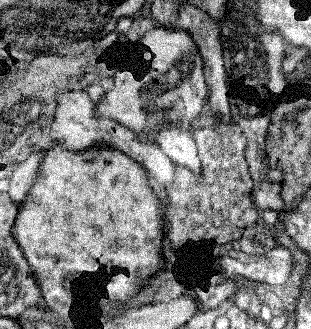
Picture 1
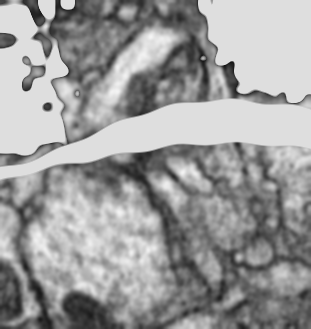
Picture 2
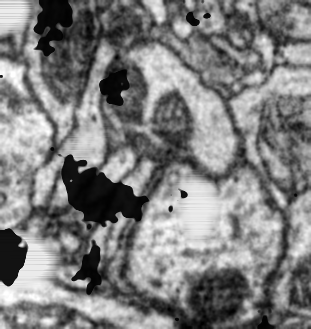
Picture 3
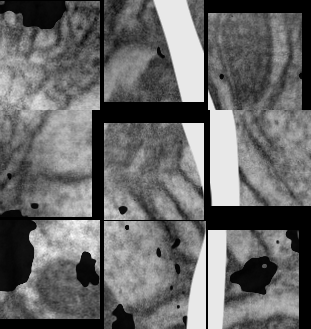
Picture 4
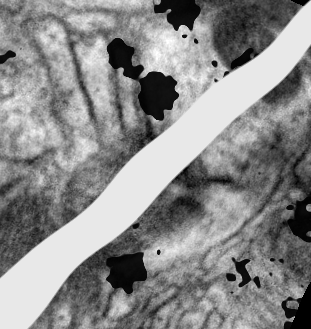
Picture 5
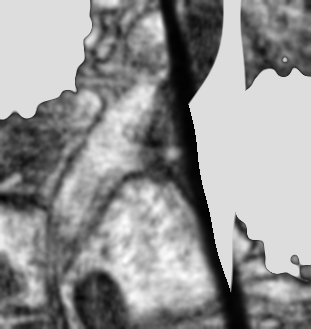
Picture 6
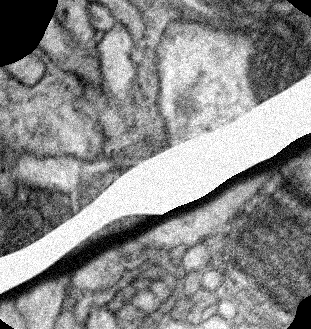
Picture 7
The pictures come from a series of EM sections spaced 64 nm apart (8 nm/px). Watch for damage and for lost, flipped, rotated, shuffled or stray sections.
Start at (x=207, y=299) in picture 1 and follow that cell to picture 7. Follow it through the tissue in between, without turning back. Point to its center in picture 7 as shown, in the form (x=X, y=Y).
(x=101, y=16)

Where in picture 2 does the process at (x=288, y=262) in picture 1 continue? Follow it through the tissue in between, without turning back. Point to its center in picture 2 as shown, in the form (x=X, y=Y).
(x=287, y=279)

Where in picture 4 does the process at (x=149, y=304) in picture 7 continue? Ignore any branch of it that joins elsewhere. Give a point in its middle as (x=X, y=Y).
(x=79, y=21)

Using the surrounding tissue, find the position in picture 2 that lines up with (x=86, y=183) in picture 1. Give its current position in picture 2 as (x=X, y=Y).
(x=87, y=201)

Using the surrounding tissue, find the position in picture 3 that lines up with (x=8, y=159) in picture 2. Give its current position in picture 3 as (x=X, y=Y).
(x=302, y=163)

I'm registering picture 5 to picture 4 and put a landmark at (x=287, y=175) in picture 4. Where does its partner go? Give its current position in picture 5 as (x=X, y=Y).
(x=43, y=86)

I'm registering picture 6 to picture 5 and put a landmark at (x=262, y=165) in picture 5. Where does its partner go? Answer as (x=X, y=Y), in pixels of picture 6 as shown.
(x=88, y=203)

